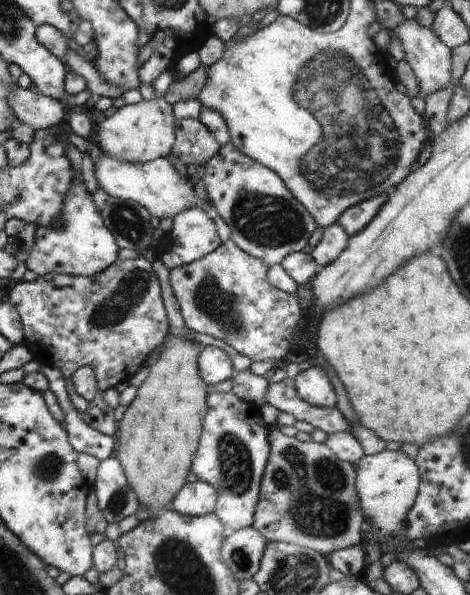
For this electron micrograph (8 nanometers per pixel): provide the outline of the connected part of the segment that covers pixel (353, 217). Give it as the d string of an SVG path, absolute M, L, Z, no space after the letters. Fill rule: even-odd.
M384 193L382 196L375 196L370 200L356 203L353 207L347 208L339 216L337 223L349 237L355 235L376 216L376 213L388 197L389 194Z

